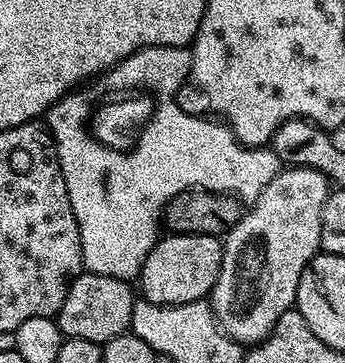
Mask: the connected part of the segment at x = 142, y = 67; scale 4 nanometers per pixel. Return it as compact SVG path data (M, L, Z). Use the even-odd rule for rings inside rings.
M144 47L104 72L99 77L99 85L95 85L89 95L77 89L77 97L65 95L49 108L47 131L79 225L81 262L85 271L126 281L136 280L145 258L157 244L157 222L161 219L161 206L168 199L174 198L165 207L166 232L221 237L238 223L243 214L240 201L233 195L209 191L213 187L211 180L202 181L201 187L205 191L185 191L189 187L189 155L234 155L233 163L237 168L229 187L246 201L257 198L265 187L265 175L269 175L269 171L282 170L283 162L277 155L273 159L265 159L265 155L257 159L257 155L253 155L256 147L244 147L224 122L189 115L184 106L177 104L176 107L173 103L165 103L154 110L130 149L114 149L110 141L97 133L95 123L109 121L109 117L91 115L83 129L77 131L95 97L103 95L101 107L111 109L115 106L114 91L133 93L138 90L136 87L146 87L157 95L173 95L184 85L185 79L187 83L192 69L193 57L189 47ZM261 163L265 163L269 171L261 171Z

